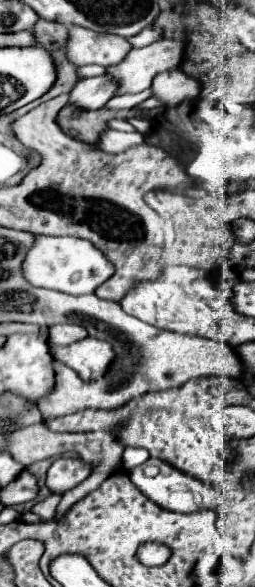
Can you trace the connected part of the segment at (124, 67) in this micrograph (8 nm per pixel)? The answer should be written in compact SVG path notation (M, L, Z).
M160 39L148 47L132 49L126 59L118 65L108 67L120 83L118 93L140 93L152 85L152 79L162 73L182 65L186 43L178 39Z

